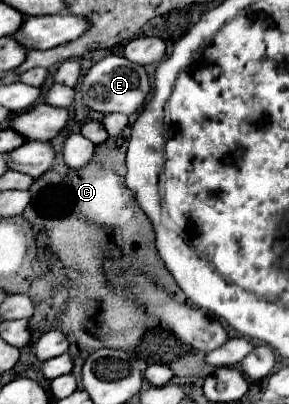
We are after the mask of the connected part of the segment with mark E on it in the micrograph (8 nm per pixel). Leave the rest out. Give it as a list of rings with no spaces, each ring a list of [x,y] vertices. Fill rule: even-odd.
[[[109,54],[103,60],[99,60],[97,64],[91,66],[91,70],[83,76],[81,80],[81,96],[83,102],[95,110],[95,112],[103,112],[103,114],[113,114],[113,112],[121,112],[121,114],[135,114],[143,108],[145,98],[149,94],[151,86],[149,86],[149,78],[143,66],[129,62],[123,56],[115,56]]]

